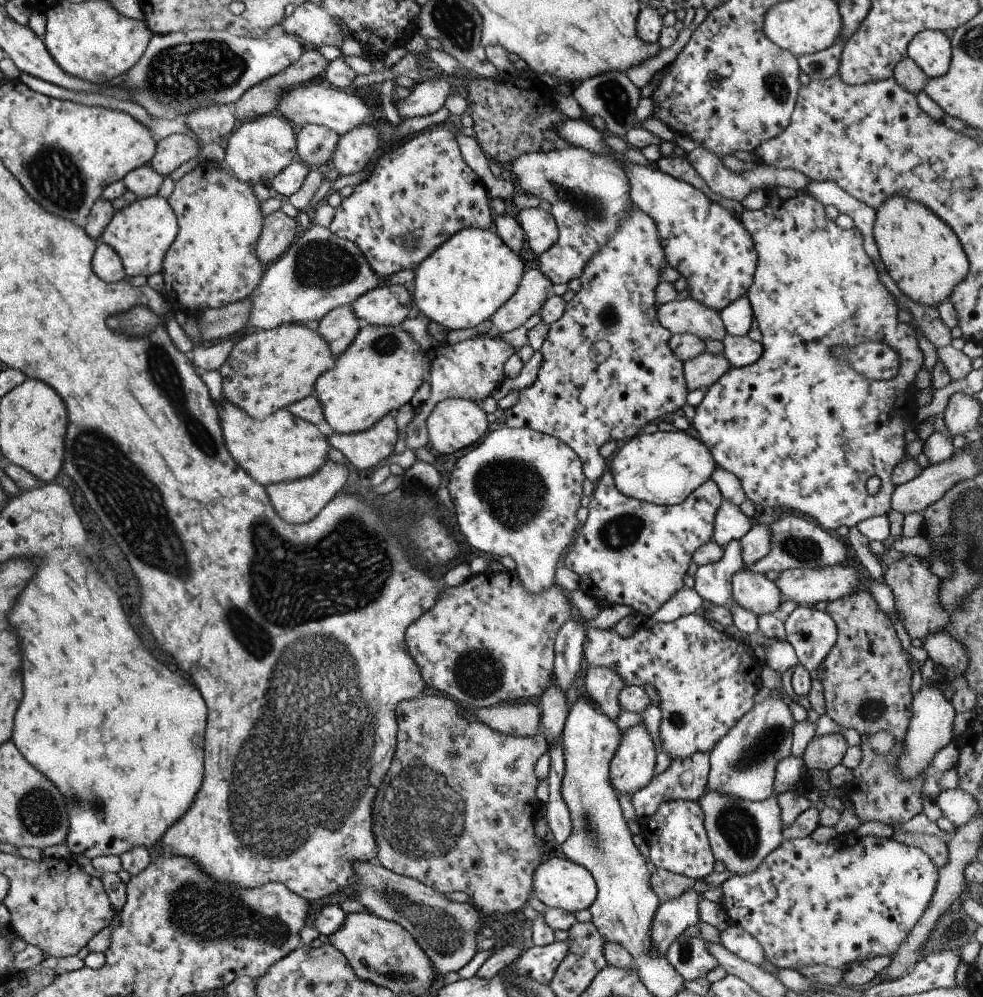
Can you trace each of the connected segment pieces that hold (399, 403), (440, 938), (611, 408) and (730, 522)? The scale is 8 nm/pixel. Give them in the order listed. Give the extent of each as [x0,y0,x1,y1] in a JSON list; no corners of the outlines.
[[313,323,428,434],[352,861,478,975],[503,204,688,484],[711,499,754,548]]

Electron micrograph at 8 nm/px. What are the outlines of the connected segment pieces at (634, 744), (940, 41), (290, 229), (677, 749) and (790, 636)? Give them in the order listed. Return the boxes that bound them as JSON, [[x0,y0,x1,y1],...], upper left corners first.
[[610,722,656,797],[907,30,952,80],[256,210,296,264],[583,613,764,759],[782,605,838,716]]

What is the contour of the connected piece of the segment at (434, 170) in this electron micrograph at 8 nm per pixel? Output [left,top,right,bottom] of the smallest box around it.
[329,128,493,281]

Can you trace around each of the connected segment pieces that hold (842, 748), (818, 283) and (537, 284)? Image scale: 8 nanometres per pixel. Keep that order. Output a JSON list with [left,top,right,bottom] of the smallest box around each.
[[802,732,848,771],[690,186,924,533],[490,268,553,333]]

